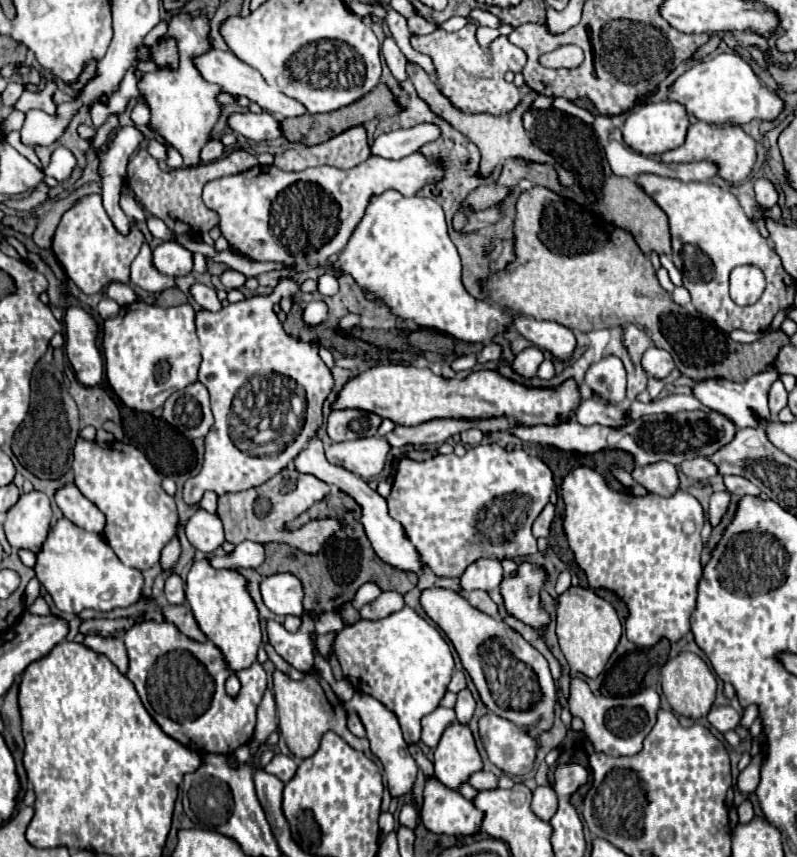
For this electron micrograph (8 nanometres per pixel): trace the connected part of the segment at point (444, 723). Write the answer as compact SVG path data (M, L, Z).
M437 707L433 713L425 715L423 721L421 721L421 741L427 745L427 747L437 747L443 731L455 723L455 711L453 709L447 709L447 707Z

